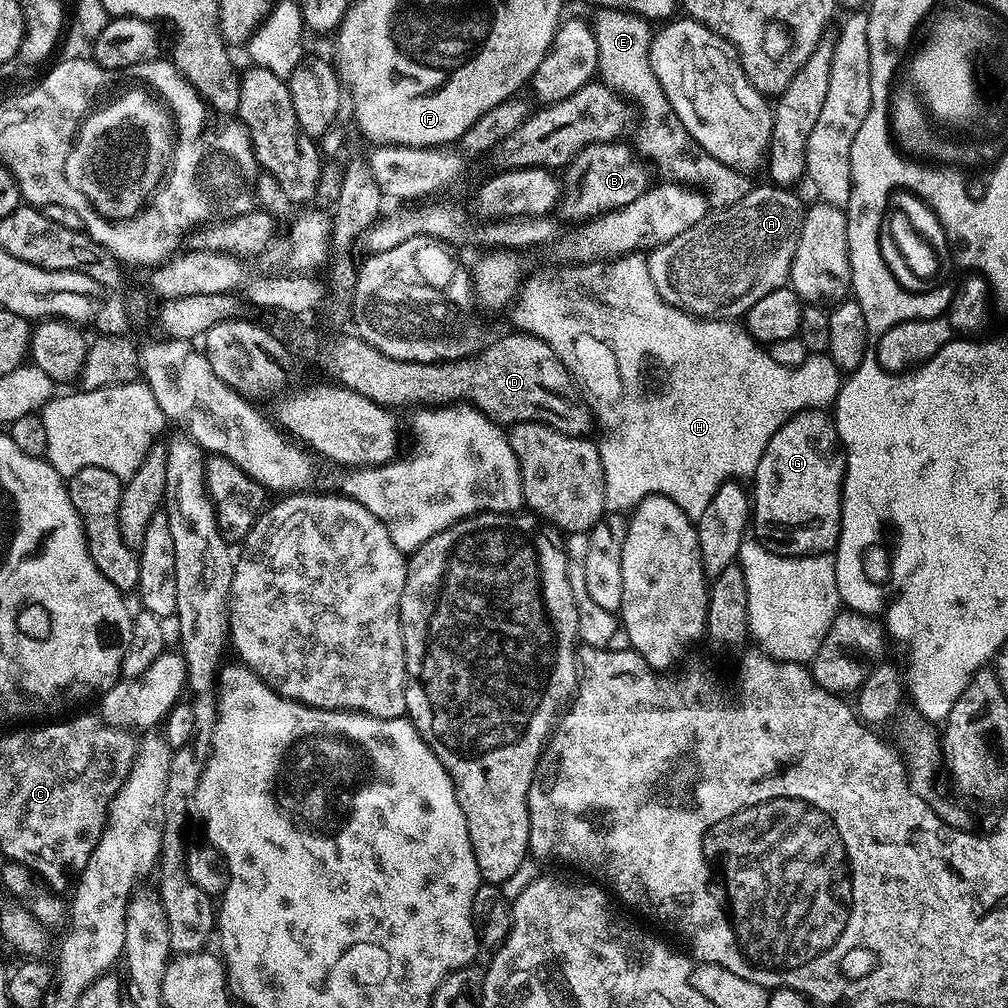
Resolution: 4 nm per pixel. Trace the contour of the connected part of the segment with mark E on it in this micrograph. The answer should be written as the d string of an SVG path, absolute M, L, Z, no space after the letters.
M602 8L595 14L597 16L591 17L590 23L593 34L597 38L599 79L607 88L619 92L625 100L631 102L635 107L636 104L640 107L640 129L636 132L635 151L655 171L657 168L664 175L661 177L672 182L679 182L685 186L699 186L706 193L709 205L713 209L729 208L734 206L734 202L742 202L742 198L746 198L746 194L754 187L753 181L748 181L744 177L747 175L741 169L731 168L722 162L718 162L718 158L714 158L689 134L686 126L682 126L682 118L678 118L678 114L674 114L674 106L670 106L670 98L666 98L666 92L662 90L658 78L654 78L654 70L650 66L648 58L648 50L652 45L654 35L653 29L648 29L651 28L649 21L634 15L632 12L622 12L618 8Z

